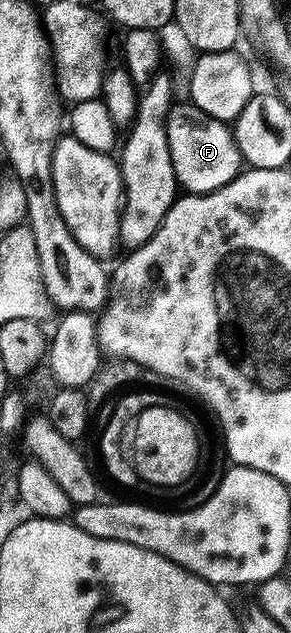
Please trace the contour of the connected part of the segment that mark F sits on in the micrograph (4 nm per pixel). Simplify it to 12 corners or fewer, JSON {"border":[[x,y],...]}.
{"border":[[170,105],[171,164],[191,194],[243,170],[230,127],[197,106]]}

